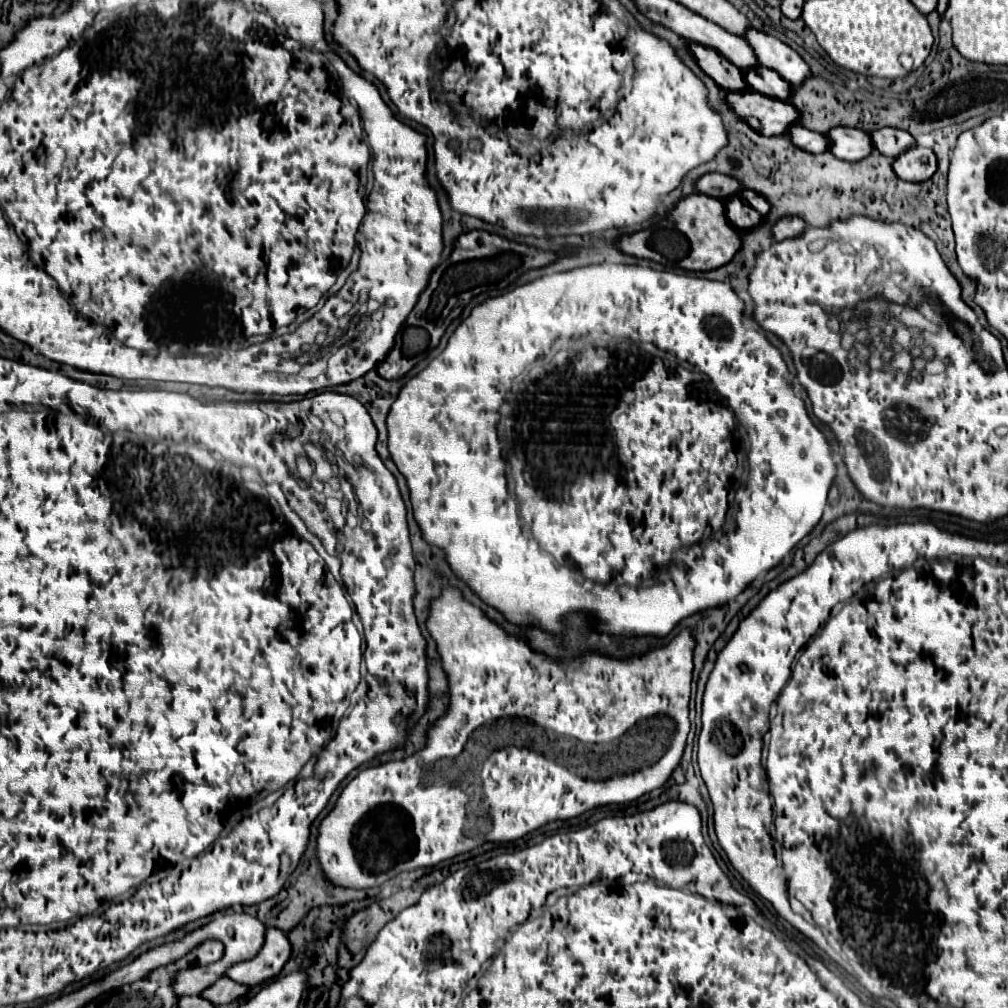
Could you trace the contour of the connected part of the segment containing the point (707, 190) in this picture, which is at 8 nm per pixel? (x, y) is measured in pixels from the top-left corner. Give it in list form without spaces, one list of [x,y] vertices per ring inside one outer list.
[[[708,173],[708,175],[704,175],[704,177],[698,179],[696,189],[698,189],[698,193],[712,195],[716,199],[728,199],[728,197],[740,193],[742,191],[742,185],[740,185],[738,179],[734,179],[730,175]]]

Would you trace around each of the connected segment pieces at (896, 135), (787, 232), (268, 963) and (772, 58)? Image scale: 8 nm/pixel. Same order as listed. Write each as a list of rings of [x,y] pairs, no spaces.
[[[884,127],[884,129],[878,129],[878,131],[872,131],[872,141],[874,141],[874,147],[880,153],[888,155],[888,157],[898,157],[900,153],[904,153],[906,149],[916,145],[914,137],[908,131],[892,129],[892,127]]]
[[[784,217],[780,219],[774,227],[774,241],[784,241],[784,239],[792,239],[792,237],[800,237],[800,233],[804,233],[806,223],[800,217]]]
[[[268,927],[266,937],[264,937],[264,945],[256,953],[256,957],[232,965],[226,971],[226,975],[240,985],[256,987],[258,983],[276,977],[288,959],[290,959],[288,937],[284,935],[284,931],[280,931],[276,927]]]
[[[750,29],[746,33],[746,41],[756,51],[756,57],[762,67],[780,73],[780,77],[784,77],[792,85],[802,85],[804,81],[808,81],[808,77],[812,77],[808,63],[778,37]]]

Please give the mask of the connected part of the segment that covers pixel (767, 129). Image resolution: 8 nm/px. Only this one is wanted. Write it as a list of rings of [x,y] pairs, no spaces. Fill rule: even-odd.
[[[756,91],[748,93],[728,93],[728,103],[742,119],[758,119],[758,131],[762,135],[786,135],[788,129],[800,123],[800,113],[788,101],[774,101]]]

